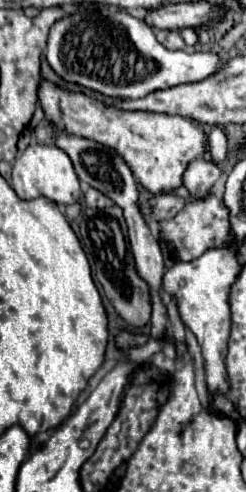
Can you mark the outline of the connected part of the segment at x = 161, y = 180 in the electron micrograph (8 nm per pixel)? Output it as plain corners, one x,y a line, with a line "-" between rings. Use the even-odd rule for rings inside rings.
41,79
37,85
37,101
43,107
45,119
59,131
69,135
79,135
85,139
93,139
105,147
115,149
135,179
149,193
163,193
181,187
181,175
189,161
197,159
205,151
205,133
201,127
179,115
163,115
149,111
123,111
113,105
105,105
85,93
71,93
47,79

